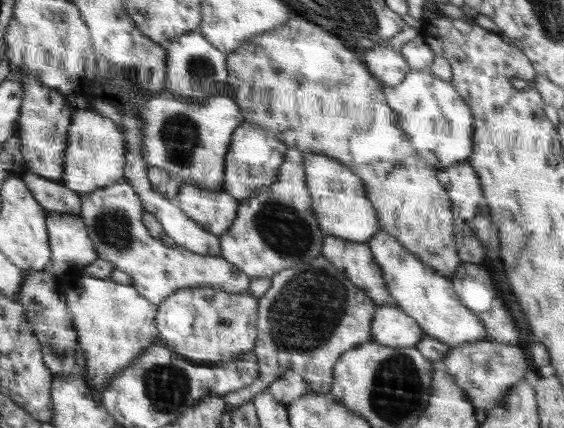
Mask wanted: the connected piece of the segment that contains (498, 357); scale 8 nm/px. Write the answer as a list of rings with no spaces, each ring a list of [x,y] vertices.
[[[488,339],[452,347],[442,362],[447,373],[468,394],[472,394],[471,401],[483,412],[495,409],[528,370],[524,352],[518,346],[508,346]]]

